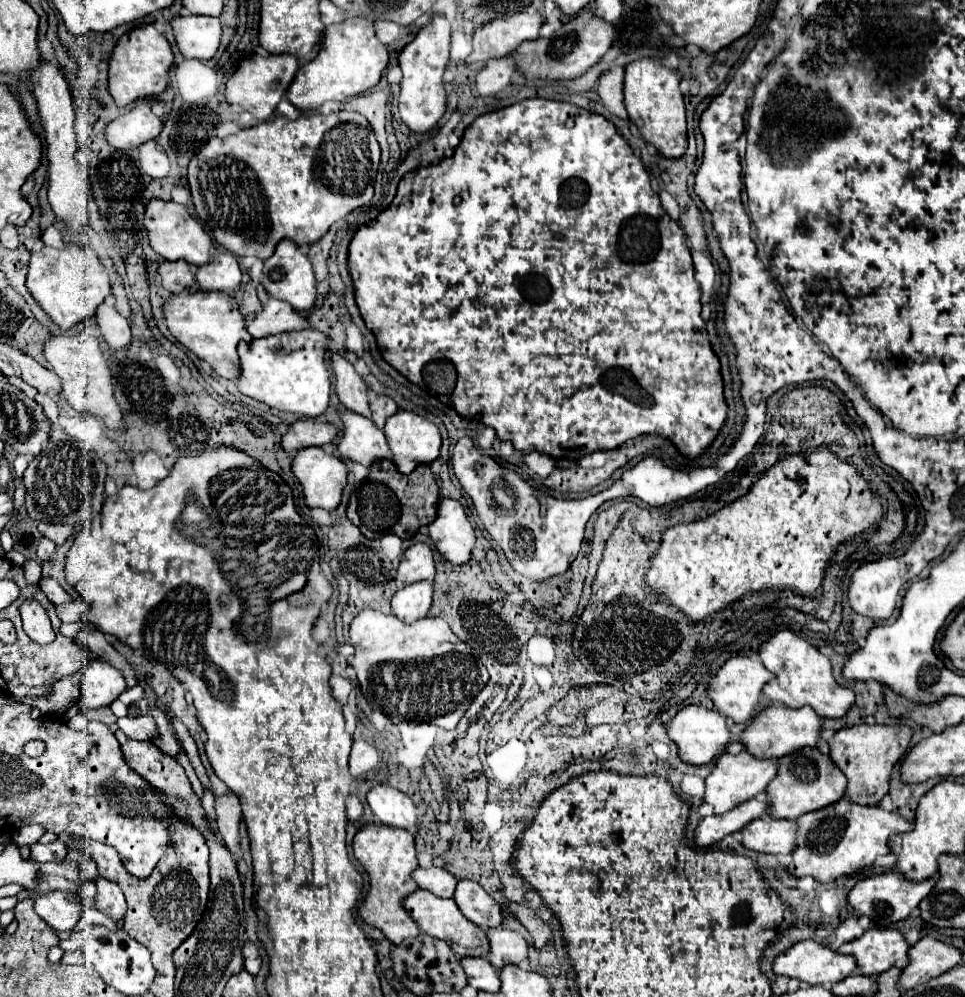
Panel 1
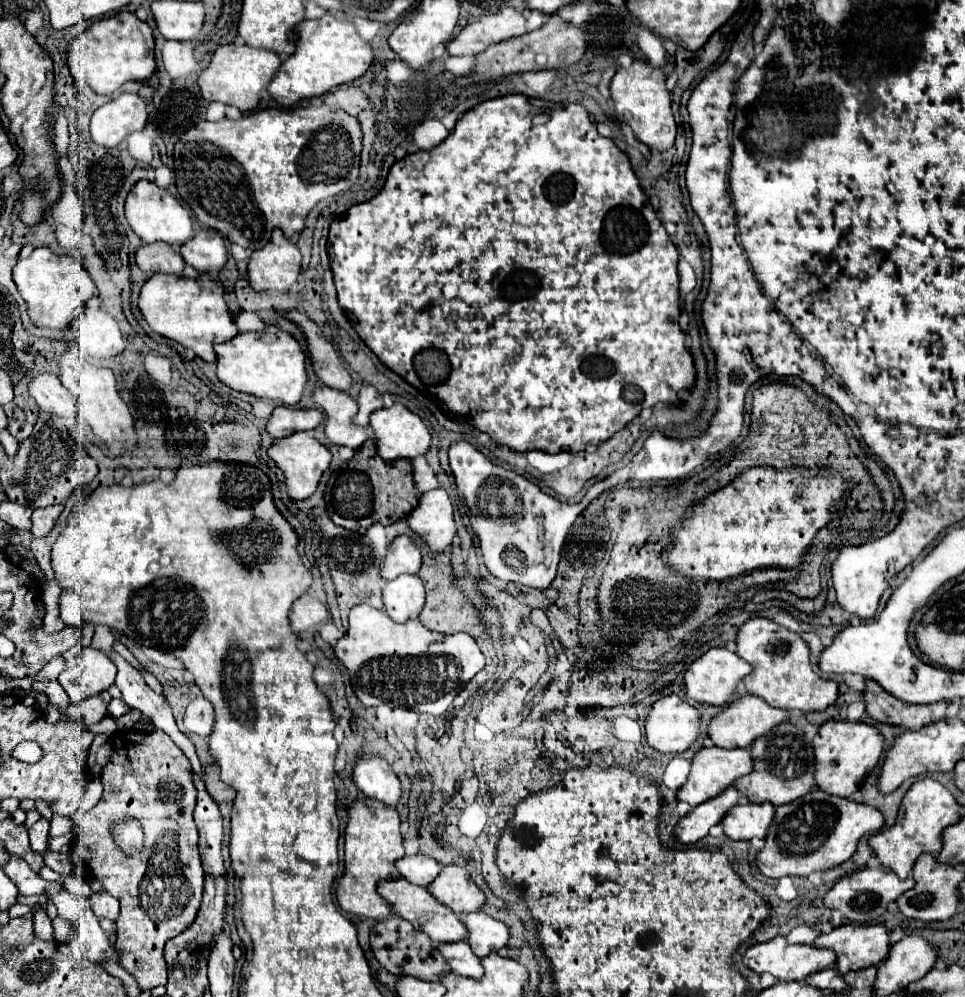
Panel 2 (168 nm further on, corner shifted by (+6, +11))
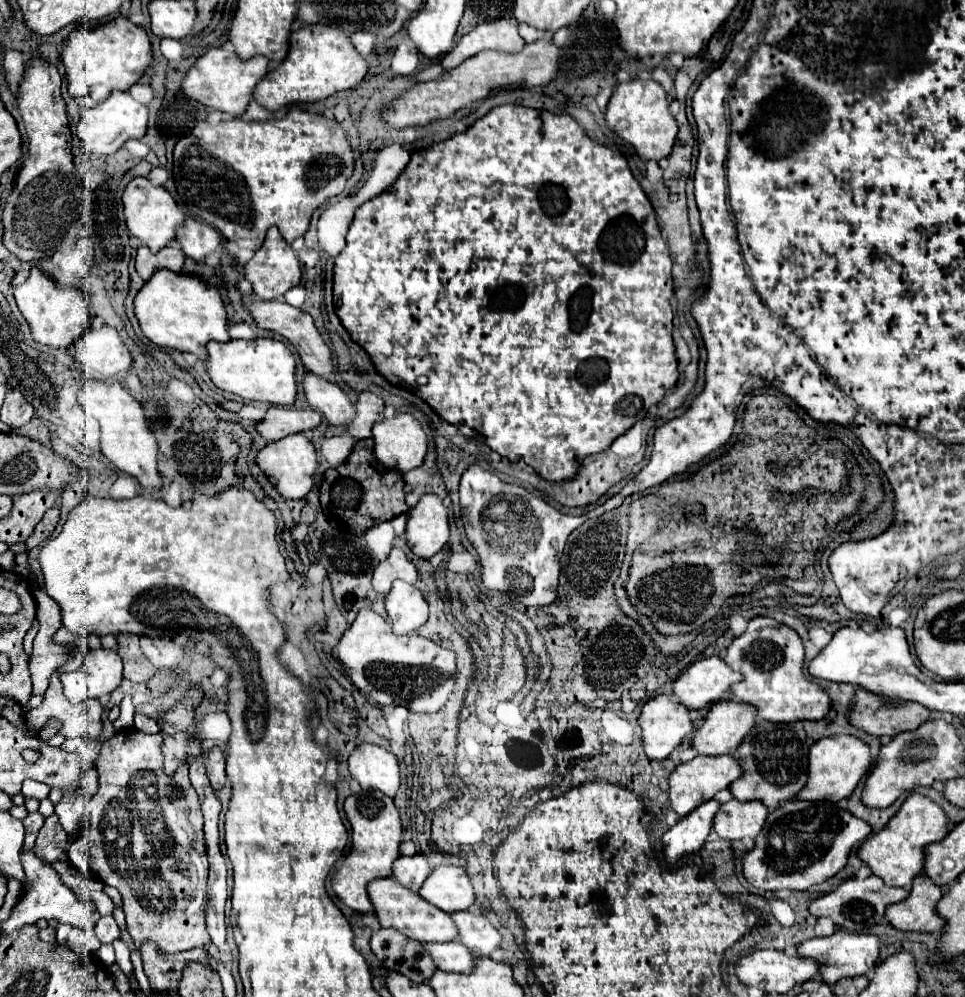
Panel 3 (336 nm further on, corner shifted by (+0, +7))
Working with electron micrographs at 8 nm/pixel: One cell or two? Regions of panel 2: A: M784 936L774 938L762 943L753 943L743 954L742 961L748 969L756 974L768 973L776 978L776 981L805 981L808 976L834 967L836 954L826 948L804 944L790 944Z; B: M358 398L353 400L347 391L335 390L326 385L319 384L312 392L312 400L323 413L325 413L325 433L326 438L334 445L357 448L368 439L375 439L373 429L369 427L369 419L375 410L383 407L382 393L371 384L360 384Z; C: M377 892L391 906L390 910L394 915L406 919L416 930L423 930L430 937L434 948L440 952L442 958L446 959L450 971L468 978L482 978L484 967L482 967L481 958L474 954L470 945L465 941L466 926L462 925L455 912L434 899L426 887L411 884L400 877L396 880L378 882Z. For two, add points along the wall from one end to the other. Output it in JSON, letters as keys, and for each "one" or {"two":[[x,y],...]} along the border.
{"A":"one","B":{"two":[[357,399],[357,411],[352,420],[357,425],[368,427]]},"C":{"two":[[464,940],[448,942],[433,943]]}}

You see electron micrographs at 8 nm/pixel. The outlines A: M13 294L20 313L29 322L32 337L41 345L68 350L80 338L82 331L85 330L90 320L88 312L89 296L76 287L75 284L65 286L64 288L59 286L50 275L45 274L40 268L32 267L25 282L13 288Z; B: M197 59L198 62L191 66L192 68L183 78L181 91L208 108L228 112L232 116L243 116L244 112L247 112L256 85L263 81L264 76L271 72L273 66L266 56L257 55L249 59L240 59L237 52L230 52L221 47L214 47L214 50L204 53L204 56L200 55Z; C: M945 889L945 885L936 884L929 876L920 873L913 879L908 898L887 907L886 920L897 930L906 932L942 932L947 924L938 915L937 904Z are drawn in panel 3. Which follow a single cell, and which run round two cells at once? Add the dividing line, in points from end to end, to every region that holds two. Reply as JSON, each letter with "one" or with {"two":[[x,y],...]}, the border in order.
{"A":"one","B":"one","C":"one"}

